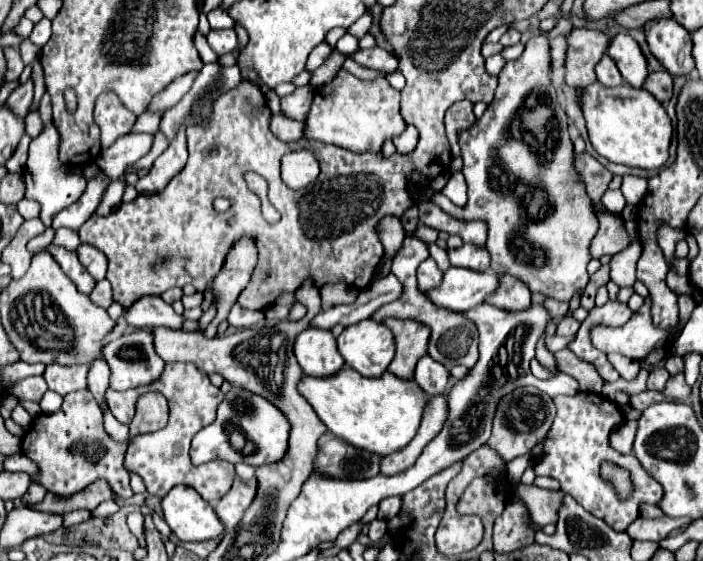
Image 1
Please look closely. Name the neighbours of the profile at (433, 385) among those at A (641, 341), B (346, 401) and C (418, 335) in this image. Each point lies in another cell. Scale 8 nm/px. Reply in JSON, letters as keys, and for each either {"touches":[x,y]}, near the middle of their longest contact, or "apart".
{"A":"apart","B":{"touches":[420,387]},"C":{"touches":[416,364]}}

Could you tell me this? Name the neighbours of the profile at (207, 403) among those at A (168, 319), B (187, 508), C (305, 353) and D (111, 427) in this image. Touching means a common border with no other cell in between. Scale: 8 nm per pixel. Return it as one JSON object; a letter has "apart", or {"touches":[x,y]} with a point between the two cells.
{"A":"apart","B":{"touches":[193,489]},"C":"apart","D":{"touches":[111,410]}}

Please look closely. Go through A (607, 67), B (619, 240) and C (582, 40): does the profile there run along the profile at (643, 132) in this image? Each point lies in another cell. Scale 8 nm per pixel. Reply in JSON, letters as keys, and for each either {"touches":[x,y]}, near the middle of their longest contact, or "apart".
{"A":{"touches":[608,86]},"B":"apart","C":{"touches":[587,85]}}

